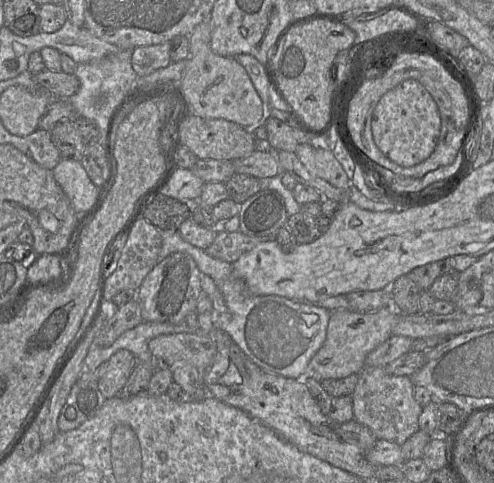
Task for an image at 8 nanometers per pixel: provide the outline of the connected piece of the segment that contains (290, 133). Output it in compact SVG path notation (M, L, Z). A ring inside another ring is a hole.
M268 117L264 125L267 131L265 146L271 150L295 152L299 144L308 142L307 135L277 118Z

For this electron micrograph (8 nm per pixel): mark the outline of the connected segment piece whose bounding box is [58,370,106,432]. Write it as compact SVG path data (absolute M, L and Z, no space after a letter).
M83 370L61 410L58 420L60 432L78 428L94 417L103 406L106 398L98 389L98 379L93 372Z

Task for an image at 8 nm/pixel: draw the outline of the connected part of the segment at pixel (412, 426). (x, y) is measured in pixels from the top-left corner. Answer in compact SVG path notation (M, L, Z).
M365 367L351 395L354 420L366 426L377 440L386 440L402 446L419 430L422 407L414 398L414 384L408 376L391 376L384 367Z

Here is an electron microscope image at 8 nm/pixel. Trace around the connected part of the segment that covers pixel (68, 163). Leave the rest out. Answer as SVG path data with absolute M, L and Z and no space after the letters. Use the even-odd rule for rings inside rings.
M61 158L52 173L77 215L83 212L88 215L98 199L100 188L90 180L81 163Z

